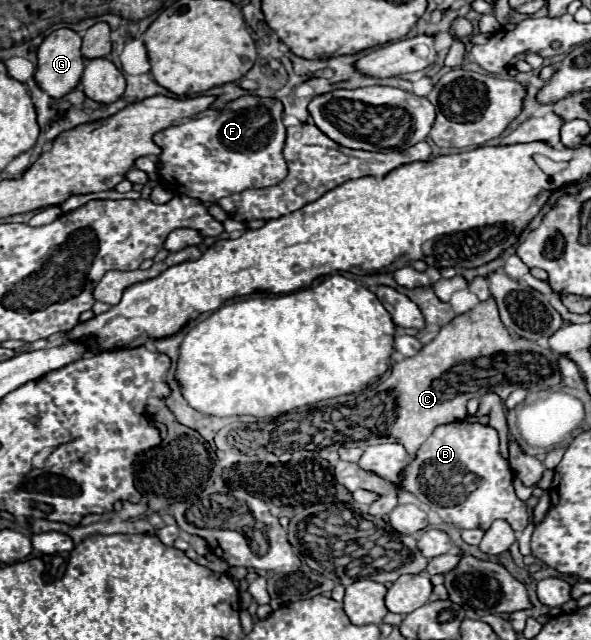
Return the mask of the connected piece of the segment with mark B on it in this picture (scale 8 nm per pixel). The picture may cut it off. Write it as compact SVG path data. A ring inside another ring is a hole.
M456 421L444 423L434 429L434 433L420 445L416 457L404 467L400 473L400 489L412 493L424 507L432 509L440 515L442 521L452 523L460 529L488 529L492 521L506 519L514 531L522 531L528 523L528 511L524 501L520 501L514 493L514 473L510 469L508 459L504 459L498 451L498 433L490 425Z

